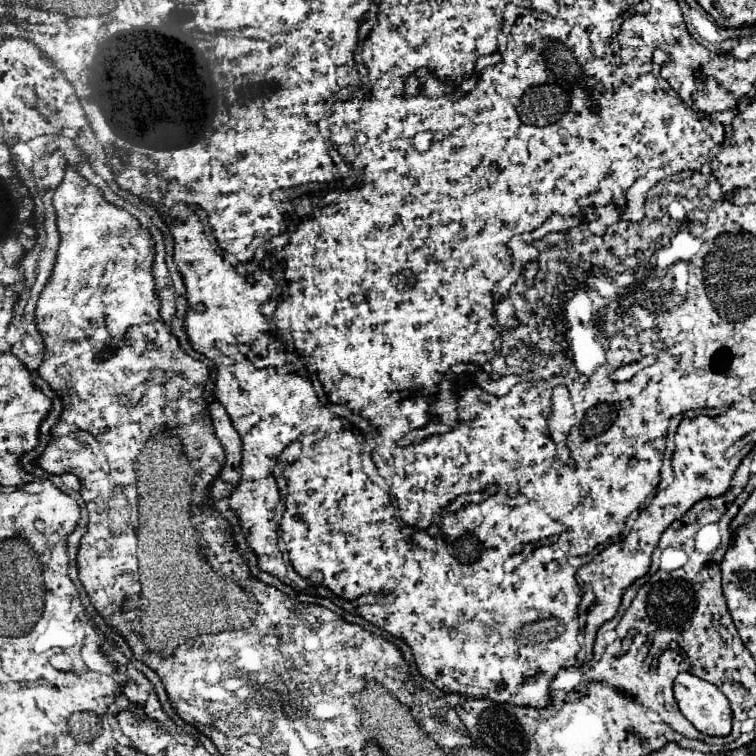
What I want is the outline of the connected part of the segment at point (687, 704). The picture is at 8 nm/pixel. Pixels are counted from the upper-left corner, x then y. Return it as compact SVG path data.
M689 672L675 678L675 700L683 716L707 736L729 736L733 710L727 696L711 682L705 682Z

